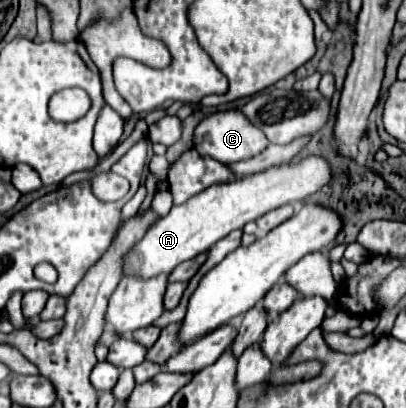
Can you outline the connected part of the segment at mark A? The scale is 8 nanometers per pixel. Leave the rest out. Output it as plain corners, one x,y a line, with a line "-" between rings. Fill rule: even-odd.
307,157
301,163
287,163
281,167
271,167
267,171
255,173
245,179
231,181
229,185
213,185
183,205
171,207
171,211
157,219
143,239
139,239
123,255
123,277
141,277
151,279
157,275
169,275
179,263
207,253
217,241
227,237
235,229
243,229
245,223
255,221
271,209
277,209
285,203
297,203
309,193
315,193
329,181
329,163
321,157

